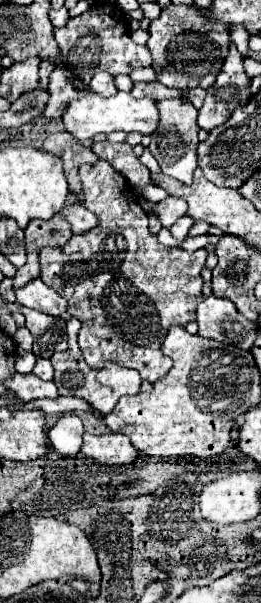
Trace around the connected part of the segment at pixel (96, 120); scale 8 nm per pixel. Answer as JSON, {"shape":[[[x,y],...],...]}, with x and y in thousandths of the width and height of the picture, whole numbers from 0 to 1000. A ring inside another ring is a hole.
{"shape":[[[337,151],[322,161],[284,164],[253,174],[238,187],[238,204],[261,221],[276,221],[299,234],[352,231],[375,221],[429,221],[429,217],[536,217],[552,224],[582,221],[605,207],[605,181],[590,164],[513,164],[498,154],[452,151],[437,161],[375,161]]]}

